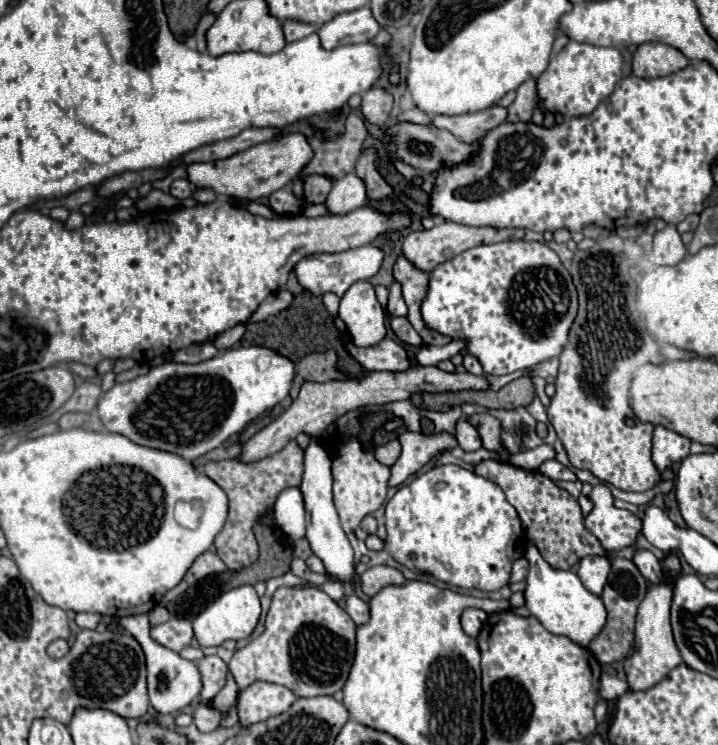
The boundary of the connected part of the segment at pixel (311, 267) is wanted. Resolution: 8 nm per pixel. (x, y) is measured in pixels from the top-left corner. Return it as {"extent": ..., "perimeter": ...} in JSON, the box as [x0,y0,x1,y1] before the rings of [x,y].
{"extent":[294,244,382,296],"perimeter":[[[370,244],[354,248],[354,250],[346,250],[346,252],[338,252],[338,254],[312,254],[308,258],[302,258],[294,272],[298,276],[298,282],[312,294],[322,296],[326,292],[334,292],[336,296],[344,296],[344,292],[352,286],[352,282],[358,280],[368,280],[372,278],[382,266],[382,252]]]}

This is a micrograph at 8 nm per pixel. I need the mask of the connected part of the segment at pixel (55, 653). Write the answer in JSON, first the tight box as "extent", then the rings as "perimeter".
{"extent":[48,640,68,658],"perimeter":[[[54,640],[50,646],[48,646],[48,654],[52,658],[62,658],[64,654],[68,654],[68,642],[66,640]]]}

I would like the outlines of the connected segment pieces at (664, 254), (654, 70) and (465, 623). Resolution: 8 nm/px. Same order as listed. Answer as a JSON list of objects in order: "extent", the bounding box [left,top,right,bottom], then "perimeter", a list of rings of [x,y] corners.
[{"extent":[652,224,686,266],"perimeter":[[[668,224],[664,230],[654,234],[652,260],[656,266],[674,266],[684,258],[686,258],[686,246],[682,244],[674,224]]]},{"extent":[632,42,688,78],"perimeter":[[[660,42],[640,44],[634,52],[632,74],[638,78],[660,78],[688,66],[688,58],[676,48]]]},{"extent":[462,608,488,638],"perimeter":[[[466,608],[464,614],[462,614],[462,628],[464,628],[464,632],[466,632],[468,636],[476,638],[478,632],[480,632],[480,628],[482,628],[482,624],[486,622],[486,618],[488,618],[488,614],[486,614],[484,610]]]}]

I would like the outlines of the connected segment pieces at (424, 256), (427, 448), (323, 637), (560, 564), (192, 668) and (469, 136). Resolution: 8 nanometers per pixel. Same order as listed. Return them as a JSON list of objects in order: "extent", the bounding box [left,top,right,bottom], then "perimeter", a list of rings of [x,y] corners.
[{"extent":[402,220,524,272],"perimeter":[[[442,220],[438,222],[434,228],[430,230],[422,230],[422,232],[410,232],[402,244],[402,254],[406,256],[406,260],[410,260],[418,270],[422,272],[430,272],[436,264],[446,262],[448,258],[454,258],[456,254],[478,246],[478,244],[494,244],[494,242],[502,242],[502,240],[520,240],[524,238],[524,230],[522,228],[474,228],[474,226],[464,226],[464,224],[456,224],[456,222],[448,222]]]},{"extent":[388,430,456,488],"perimeter":[[[406,430],[398,436],[398,440],[402,444],[402,454],[396,460],[396,464],[390,468],[388,486],[392,486],[392,488],[400,486],[408,476],[416,474],[434,454],[456,446],[454,436],[450,436],[450,434],[424,436],[424,434]]]},{"extent":[228,588,356,698],"perimeter":[[[278,588],[266,614],[266,630],[244,648],[236,650],[228,668],[238,688],[256,680],[276,682],[290,688],[298,698],[312,698],[338,692],[354,660],[356,624],[320,588]]]},{"extent":[476,460,606,570],"perimeter":[[[484,460],[476,464],[476,474],[502,488],[506,500],[516,508],[528,540],[532,540],[538,546],[542,558],[552,568],[570,570],[586,554],[600,554],[600,556],[606,554],[598,538],[584,528],[578,502],[564,488],[558,488],[548,476],[494,460]]]},{"extent":[120,614,202,714],"perimeter":[[[138,614],[138,616],[126,616],[120,618],[120,624],[140,642],[144,654],[146,654],[146,668],[148,668],[148,696],[150,696],[150,704],[160,712],[160,714],[176,714],[180,712],[184,706],[188,706],[202,688],[200,682],[200,674],[194,662],[184,660],[182,656],[178,656],[176,652],[160,646],[156,640],[152,640],[150,636],[150,624],[148,624],[148,616],[146,614]]]},{"extent":[432,106,506,142],"perimeter":[[[492,106],[476,114],[460,114],[460,116],[436,114],[432,116],[434,126],[450,130],[456,138],[464,142],[478,142],[480,138],[484,138],[484,134],[500,126],[504,120],[506,120],[506,108],[500,108],[500,106]]]}]

